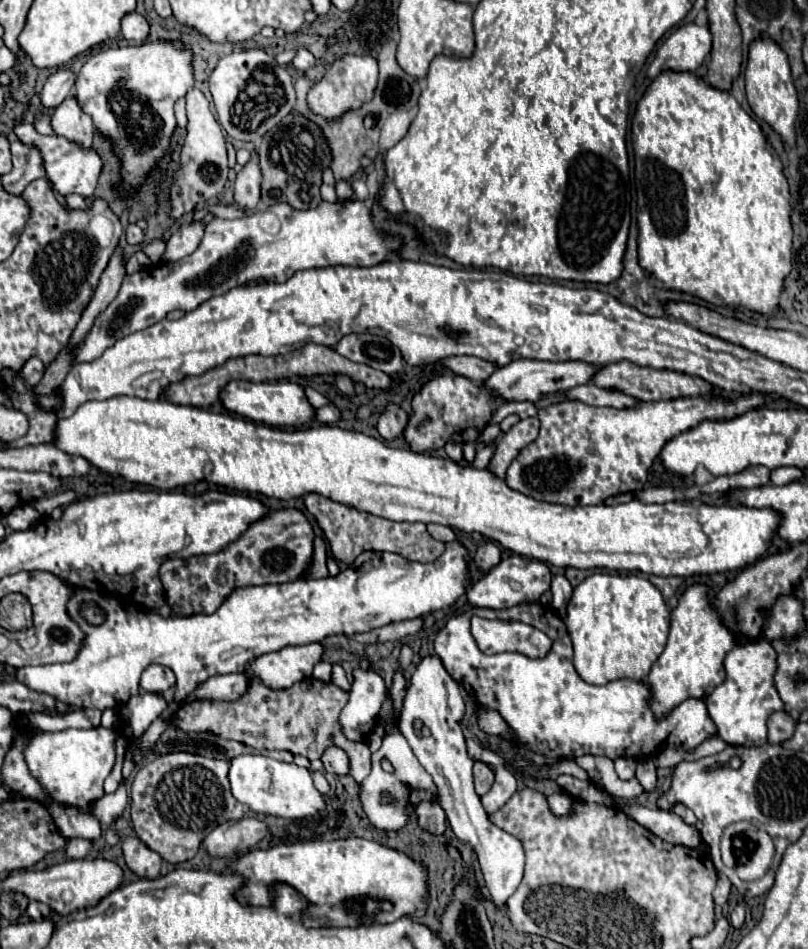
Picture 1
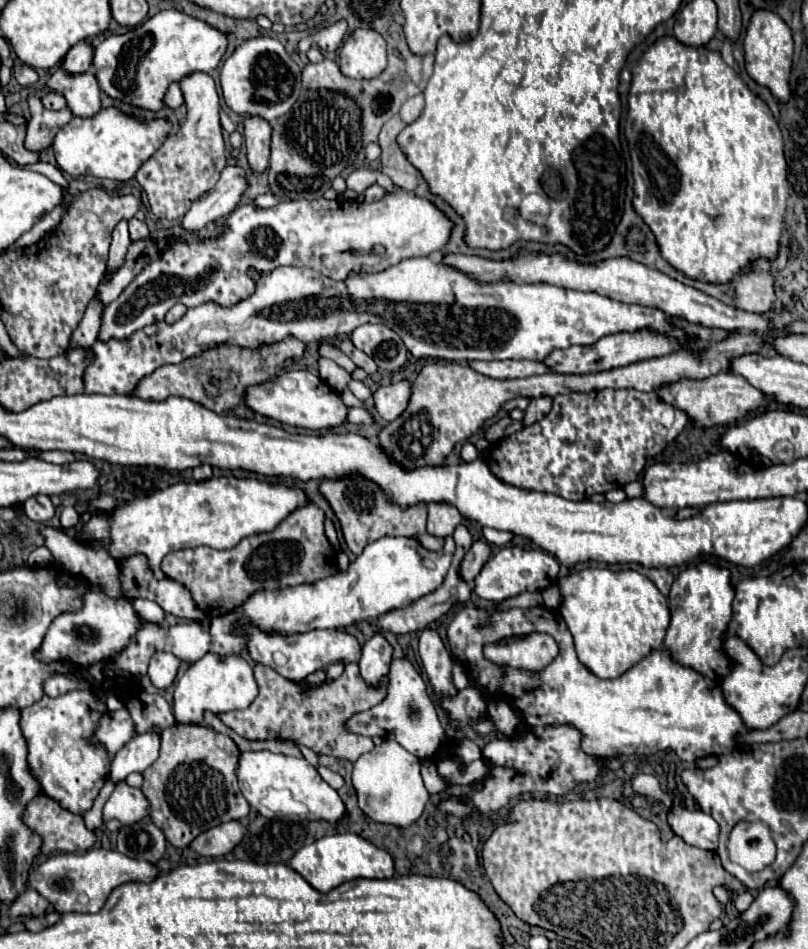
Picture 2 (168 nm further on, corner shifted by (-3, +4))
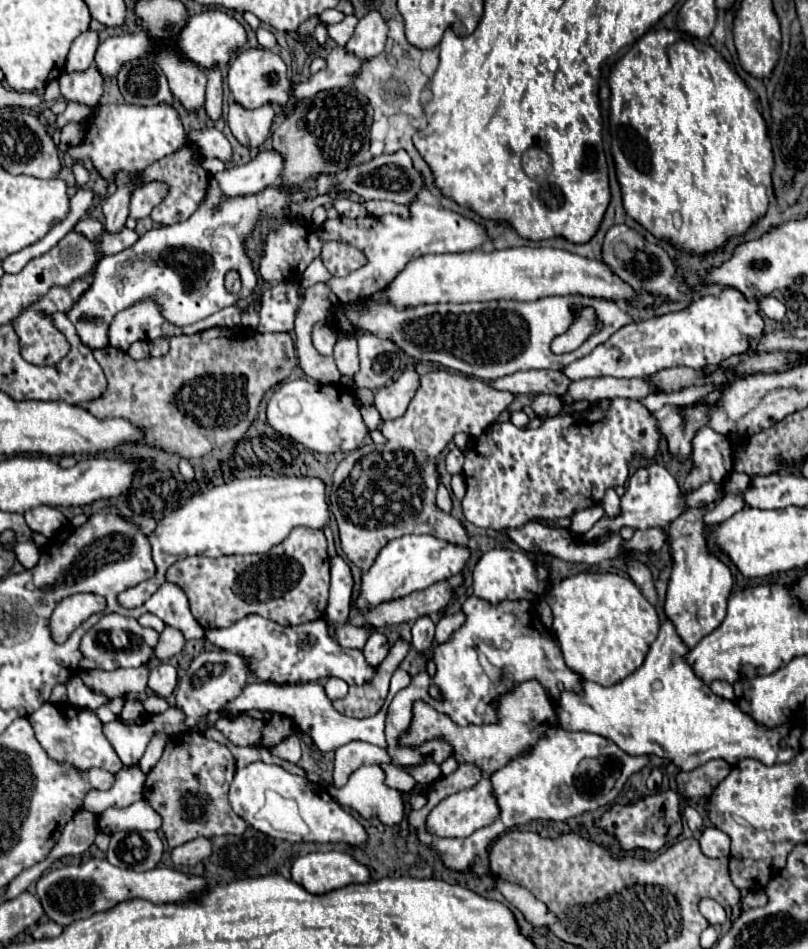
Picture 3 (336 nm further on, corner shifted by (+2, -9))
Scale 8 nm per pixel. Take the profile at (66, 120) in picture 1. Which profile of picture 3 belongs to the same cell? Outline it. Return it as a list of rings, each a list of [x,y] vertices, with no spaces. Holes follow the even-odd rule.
[[[95,66],[85,72],[65,72],[59,76],[61,96],[67,102],[77,102],[85,106],[97,106],[103,94],[103,76]]]

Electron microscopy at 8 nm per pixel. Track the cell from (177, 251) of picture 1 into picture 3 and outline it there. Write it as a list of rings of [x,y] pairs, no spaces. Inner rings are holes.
[[[261,150],[249,164],[227,168],[215,174],[221,194],[227,198],[237,198],[245,194],[257,194],[279,180],[283,168],[283,158],[273,150]]]

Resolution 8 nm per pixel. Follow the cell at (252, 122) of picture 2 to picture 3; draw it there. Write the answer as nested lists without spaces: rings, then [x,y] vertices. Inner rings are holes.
[[[231,104],[227,120],[239,144],[243,144],[249,150],[259,150],[269,136],[273,114],[273,104],[267,104],[257,110],[245,110],[239,104]]]

